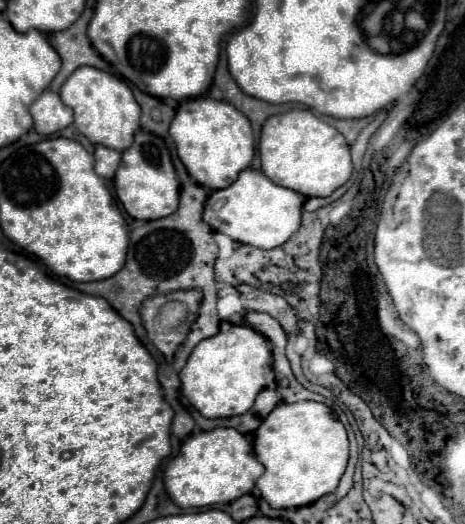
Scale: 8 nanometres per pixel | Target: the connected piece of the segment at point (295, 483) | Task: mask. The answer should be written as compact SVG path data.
M281 402L277 408L263 420L263 424L255 430L255 456L265 466L263 476L257 480L257 488L261 498L269 502L271 508L299 508L309 506L321 496L333 492L339 484L339 478L345 472L349 458L349 440L345 426L333 414L333 410L321 402Z

